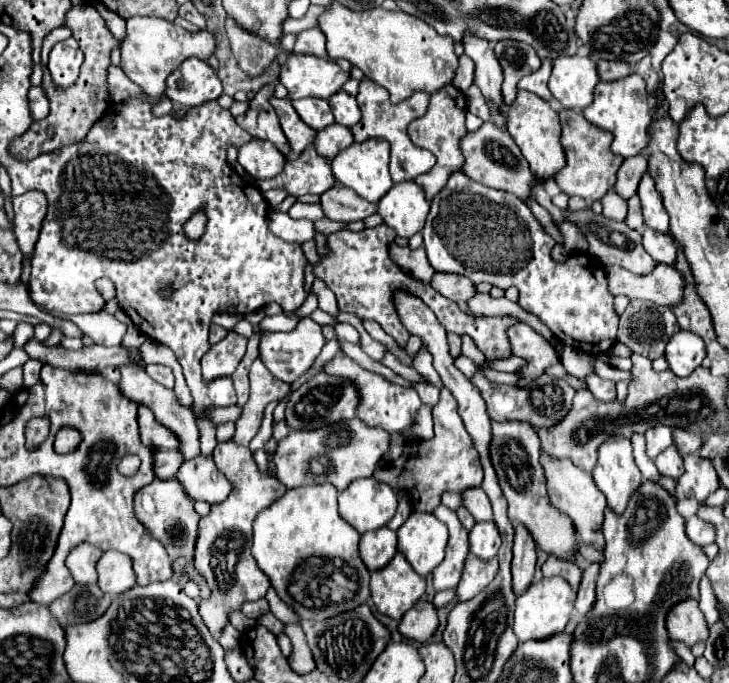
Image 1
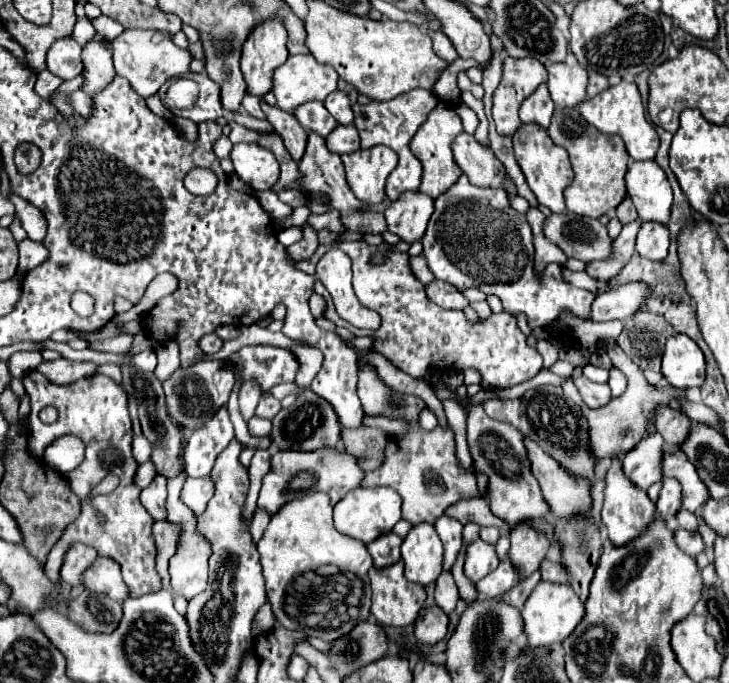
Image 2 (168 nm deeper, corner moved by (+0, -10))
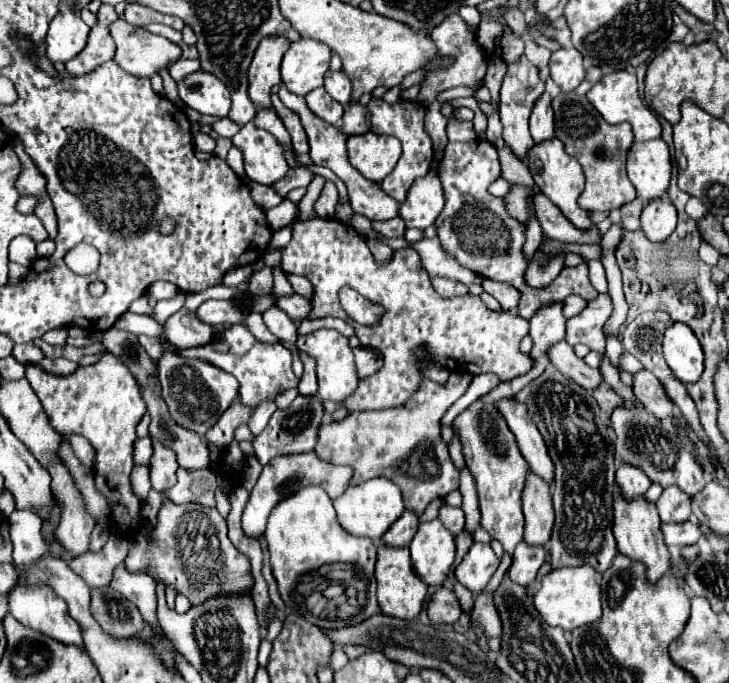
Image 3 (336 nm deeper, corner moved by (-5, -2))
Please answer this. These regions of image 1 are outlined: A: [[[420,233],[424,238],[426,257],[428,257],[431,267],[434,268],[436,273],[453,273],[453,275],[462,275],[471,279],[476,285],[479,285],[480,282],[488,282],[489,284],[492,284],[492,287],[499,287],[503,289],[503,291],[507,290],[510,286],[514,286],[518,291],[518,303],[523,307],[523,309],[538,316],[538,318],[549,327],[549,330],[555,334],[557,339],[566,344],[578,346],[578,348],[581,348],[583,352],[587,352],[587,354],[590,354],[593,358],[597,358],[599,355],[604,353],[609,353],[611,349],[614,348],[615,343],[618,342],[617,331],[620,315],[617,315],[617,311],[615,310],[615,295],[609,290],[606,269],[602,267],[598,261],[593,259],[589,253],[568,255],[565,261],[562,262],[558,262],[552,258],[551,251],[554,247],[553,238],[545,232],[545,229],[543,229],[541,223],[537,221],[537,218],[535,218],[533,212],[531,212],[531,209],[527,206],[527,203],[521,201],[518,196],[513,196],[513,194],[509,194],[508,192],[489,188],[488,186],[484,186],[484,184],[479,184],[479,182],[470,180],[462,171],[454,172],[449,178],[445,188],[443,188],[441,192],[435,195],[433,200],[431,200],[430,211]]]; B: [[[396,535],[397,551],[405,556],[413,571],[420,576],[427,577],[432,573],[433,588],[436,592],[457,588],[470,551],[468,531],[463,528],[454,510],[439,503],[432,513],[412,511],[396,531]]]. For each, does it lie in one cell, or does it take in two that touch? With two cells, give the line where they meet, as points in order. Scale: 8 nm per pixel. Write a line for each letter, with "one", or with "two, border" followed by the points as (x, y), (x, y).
A: one
B: two, border (431, 513), (447, 529), (447, 543), (444, 548), (444, 555), (432, 572)

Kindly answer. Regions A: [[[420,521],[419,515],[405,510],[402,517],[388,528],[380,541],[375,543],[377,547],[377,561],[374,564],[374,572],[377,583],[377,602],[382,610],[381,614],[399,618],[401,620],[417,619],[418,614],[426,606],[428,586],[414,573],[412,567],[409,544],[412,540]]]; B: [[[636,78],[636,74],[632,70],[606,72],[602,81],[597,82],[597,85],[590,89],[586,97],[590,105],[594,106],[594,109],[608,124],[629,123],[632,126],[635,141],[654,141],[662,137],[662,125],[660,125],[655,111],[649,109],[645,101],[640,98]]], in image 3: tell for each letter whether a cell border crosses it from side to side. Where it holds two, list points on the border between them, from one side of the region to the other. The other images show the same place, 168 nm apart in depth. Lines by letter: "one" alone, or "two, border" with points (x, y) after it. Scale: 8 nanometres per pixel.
A: two, border (379, 542), (392, 547), (408, 547)
B: one

